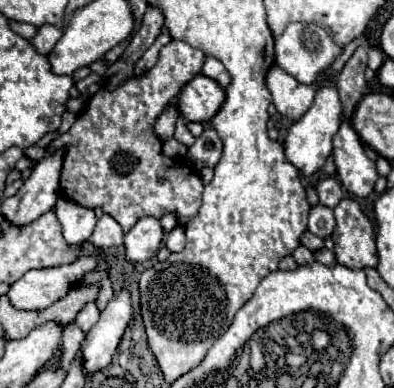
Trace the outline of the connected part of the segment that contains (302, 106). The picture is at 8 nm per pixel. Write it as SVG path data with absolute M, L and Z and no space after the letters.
M277 65L267 73L267 87L273 95L273 105L291 121L297 121L311 107L321 81L323 77L319 77L319 81L313 85L301 85Z

